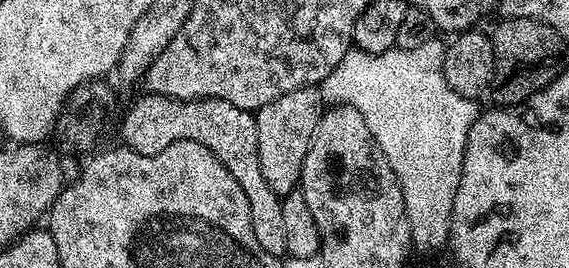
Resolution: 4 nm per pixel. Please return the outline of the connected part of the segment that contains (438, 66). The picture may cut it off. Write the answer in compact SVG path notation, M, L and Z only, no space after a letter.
M435 36L419 44L419 48L394 48L382 54L368 54L350 48L319 84L322 103L348 104L363 116L365 127L371 132L381 157L393 169L393 175L401 186L413 246L421 250L431 249L440 238L442 241L446 237L449 217L453 215L453 198L457 195L457 185L461 183L465 141L479 117L478 103L455 92L443 76L445 47L446 43Z

